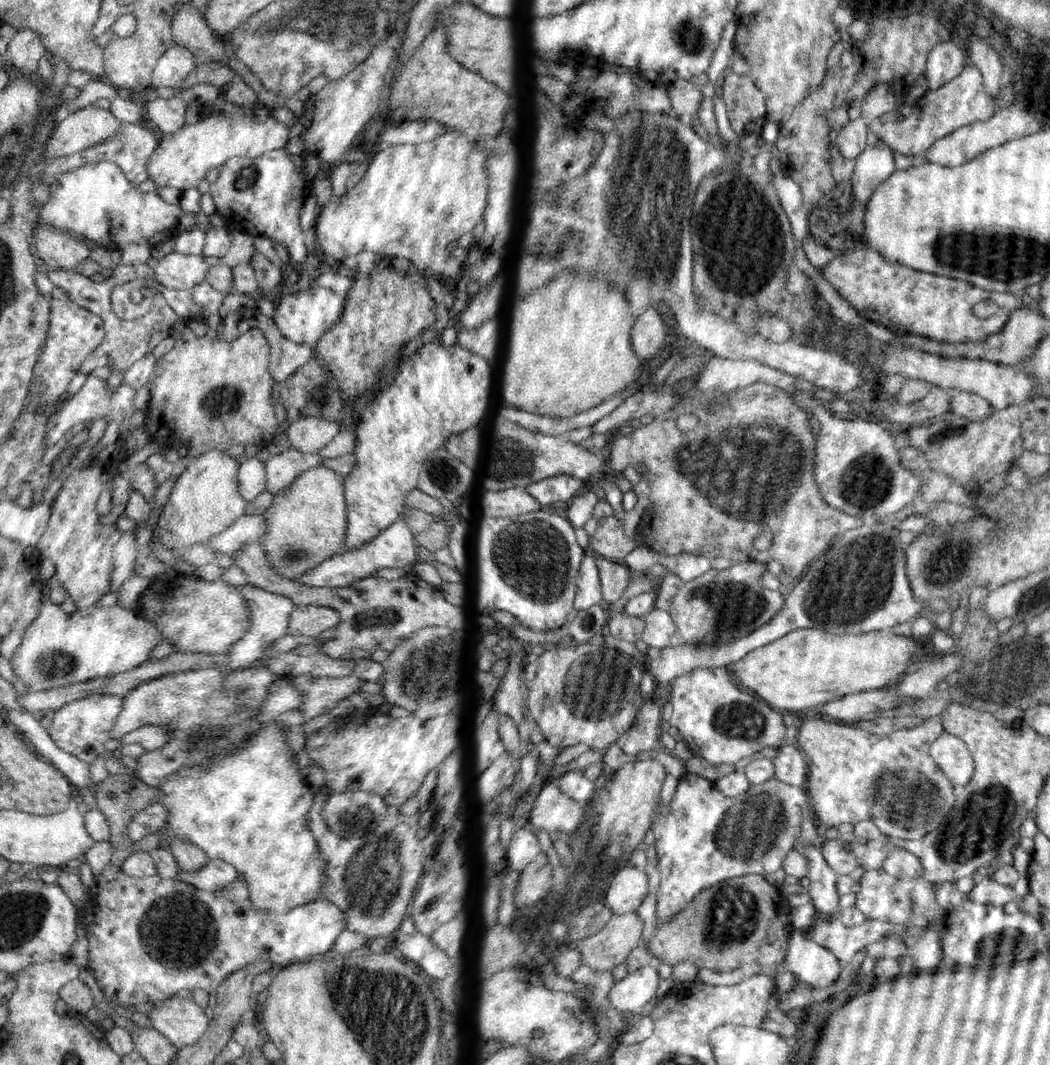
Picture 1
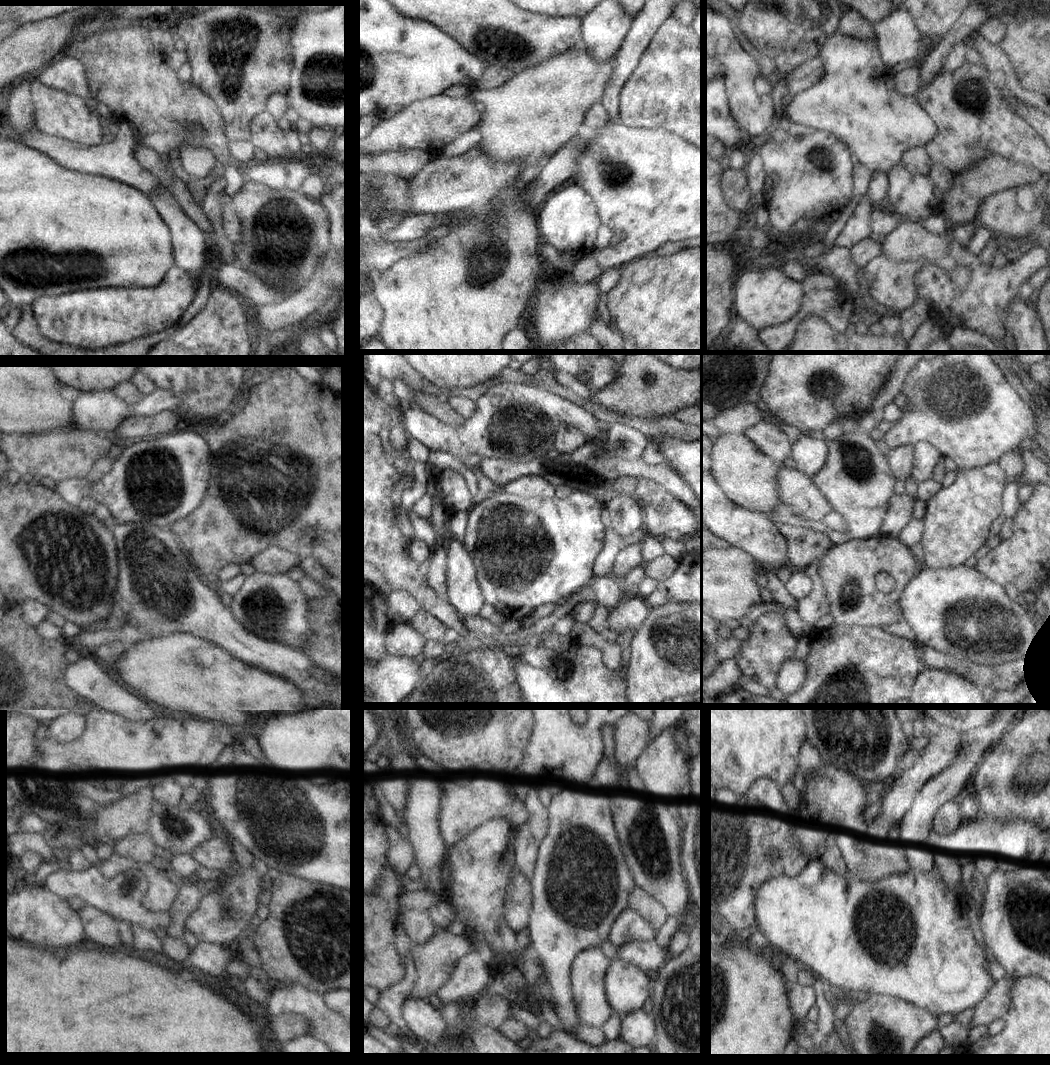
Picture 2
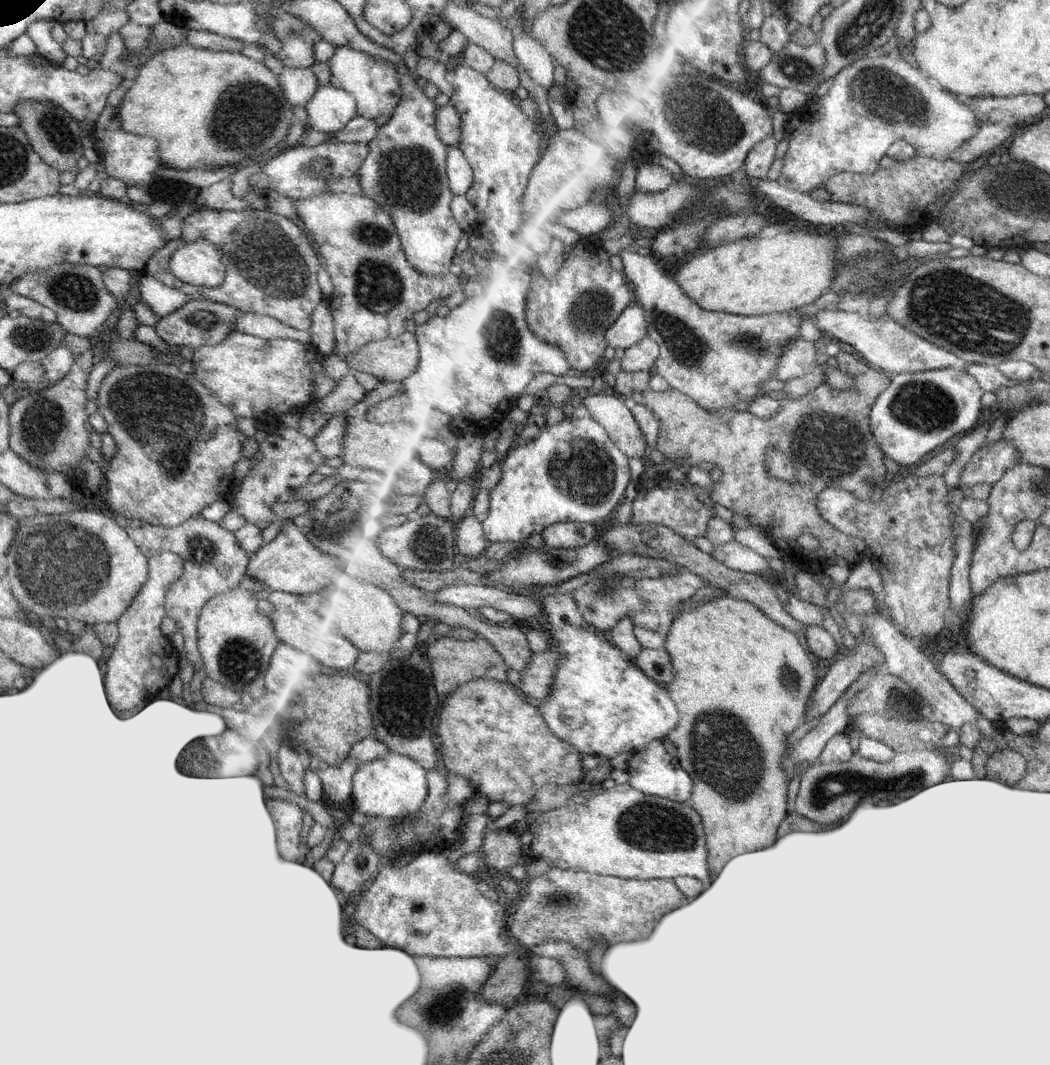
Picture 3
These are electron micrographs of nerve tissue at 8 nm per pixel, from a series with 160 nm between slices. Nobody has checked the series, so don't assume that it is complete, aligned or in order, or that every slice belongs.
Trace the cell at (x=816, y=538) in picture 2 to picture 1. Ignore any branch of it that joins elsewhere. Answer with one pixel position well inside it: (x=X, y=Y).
(x=394, y=549)

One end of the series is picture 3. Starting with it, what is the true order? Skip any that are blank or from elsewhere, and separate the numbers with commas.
3, 2, 1

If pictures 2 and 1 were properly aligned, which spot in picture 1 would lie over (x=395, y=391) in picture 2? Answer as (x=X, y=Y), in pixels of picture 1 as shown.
(x=639, y=414)

